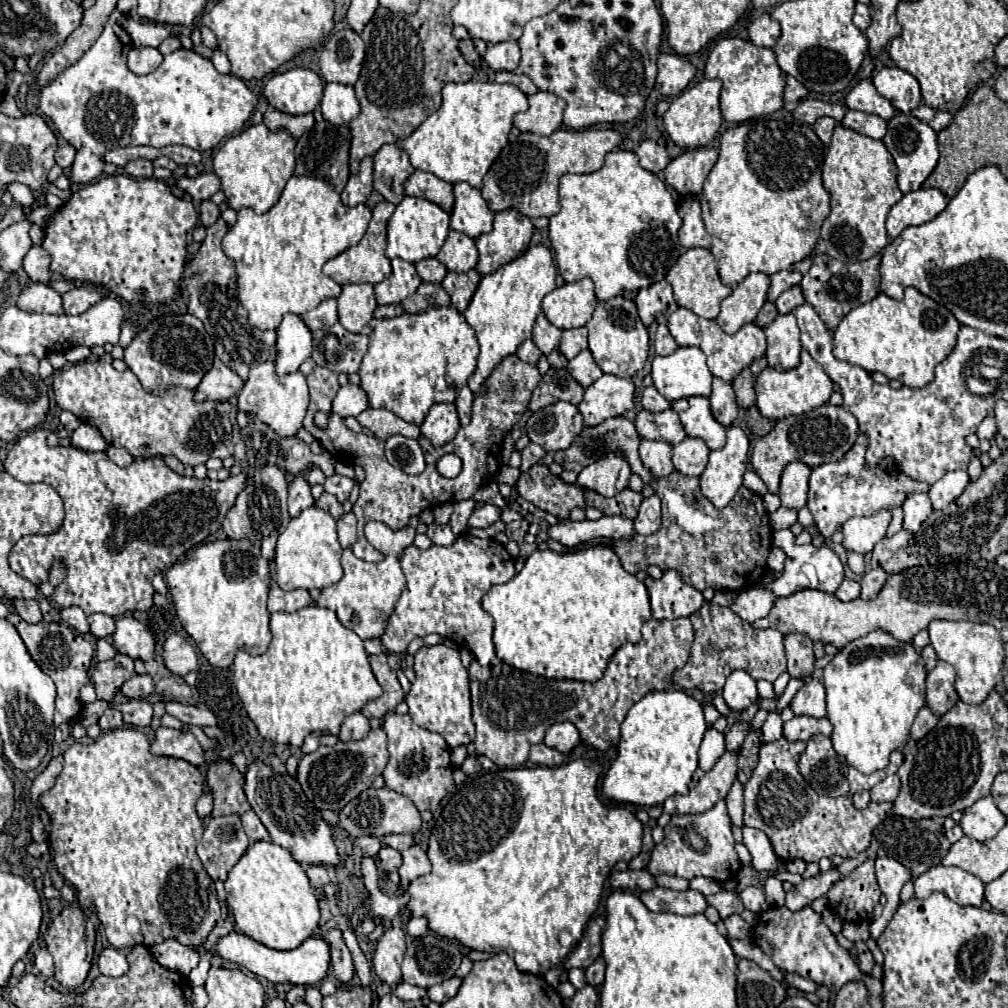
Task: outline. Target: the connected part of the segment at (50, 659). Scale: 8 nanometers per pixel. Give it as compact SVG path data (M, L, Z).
M9 614L7 620L17 628L19 636L23 638L27 652L37 662L37 666L55 682L57 686L57 698L55 698L55 714L53 724L59 726L65 720L75 720L81 712L79 702L79 688L89 682L87 670L93 658L93 646L79 636L77 630L69 628L65 622L37 622L29 624L19 614Z

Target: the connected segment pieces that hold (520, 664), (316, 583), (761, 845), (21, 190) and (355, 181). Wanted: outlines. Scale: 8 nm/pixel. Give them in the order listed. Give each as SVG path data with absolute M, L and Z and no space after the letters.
M593 546L573 554L559 554L549 548L535 550L525 560L519 574L485 592L481 606L495 620L493 644L499 660L537 676L583 682L599 680L611 656L623 644L641 640L641 626L651 618L649 592L645 584L637 580L637 576L623 570L619 556L609 546Z
M311 506L301 512L301 516L291 518L289 526L277 540L275 550L275 582L281 590L295 588L327 588L341 580L341 544L335 530L335 518L317 506Z
M743 826L743 844L751 852L755 870L779 870L781 866L785 866L785 862L775 854L773 844L765 836L765 832Z
M9 184L7 190L11 192L13 200L15 200L17 204L21 204L23 208L31 208L31 206L33 206L33 202L35 202L33 192L31 192L29 188L25 188L25 184Z
M367 156L361 160L359 174L349 178L345 190L341 192L341 200L347 206L357 206L361 202L367 202L371 190L373 190L373 156Z

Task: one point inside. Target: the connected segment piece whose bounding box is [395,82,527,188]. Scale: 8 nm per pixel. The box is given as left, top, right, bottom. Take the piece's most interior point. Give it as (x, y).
(458, 143)

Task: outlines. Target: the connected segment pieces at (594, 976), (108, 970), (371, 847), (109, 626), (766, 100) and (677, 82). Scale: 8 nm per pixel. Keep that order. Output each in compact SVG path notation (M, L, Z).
M597 958L587 970L585 970L585 980L589 986L601 986L605 980L605 962L603 958Z
M105 948L99 956L99 970L105 976L123 976L129 970L127 958L115 948Z
M377 836L357 838L357 844L359 844L359 848L363 850L363 854L365 854L365 856L371 856L371 858L375 858L377 852L379 852L379 848L381 848L381 840L379 840Z
M91 614L89 626L91 626L91 634L95 634L97 638L111 638L115 632L115 618L107 614Z
M721 38L705 64L705 78L723 80L721 88L721 114L727 122L745 122L757 116L773 114L785 106L785 76L777 66L771 48L755 46L743 38Z
M659 54L657 66L657 88L663 96L681 94L697 74L697 68L677 54Z

